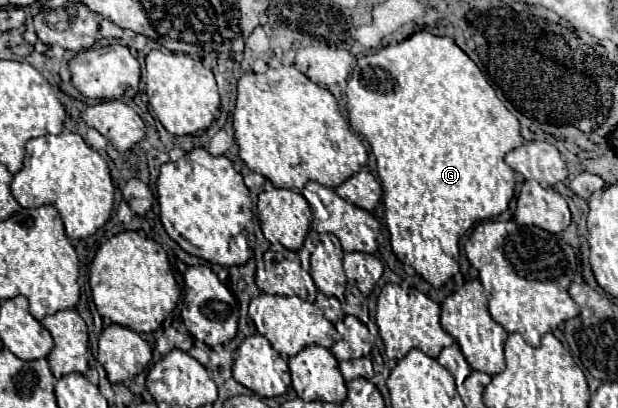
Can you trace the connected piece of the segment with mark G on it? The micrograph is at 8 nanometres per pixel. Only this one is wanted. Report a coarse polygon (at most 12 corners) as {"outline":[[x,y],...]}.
{"outline":[[453,38],[359,58],[349,124],[431,286],[515,194],[525,142]]}

